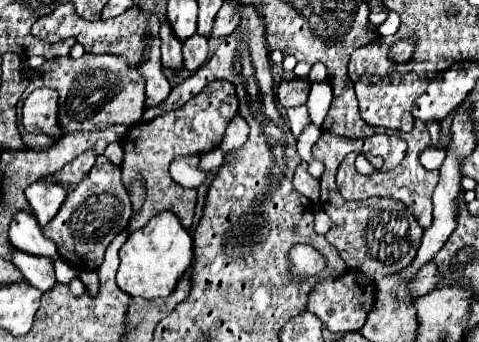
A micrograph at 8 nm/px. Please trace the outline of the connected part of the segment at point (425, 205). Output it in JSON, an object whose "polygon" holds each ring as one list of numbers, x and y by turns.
{"polygon":[[416,120,416,126,412,128,412,132,401,132,400,137,408,142,406,161,402,161,402,164,398,164,396,168,392,168,388,172,377,171,370,176,362,178,362,175,354,167,354,162,359,154,347,155,336,173,336,184,340,194,346,200,366,200,366,198,372,198,372,196,388,196,388,198,400,200,414,214,418,224,426,230,432,224,432,192,434,192,434,188,438,184,438,178,440,178,438,170,426,170,420,164,420,154,430,144,430,134,428,134,426,124]]}

